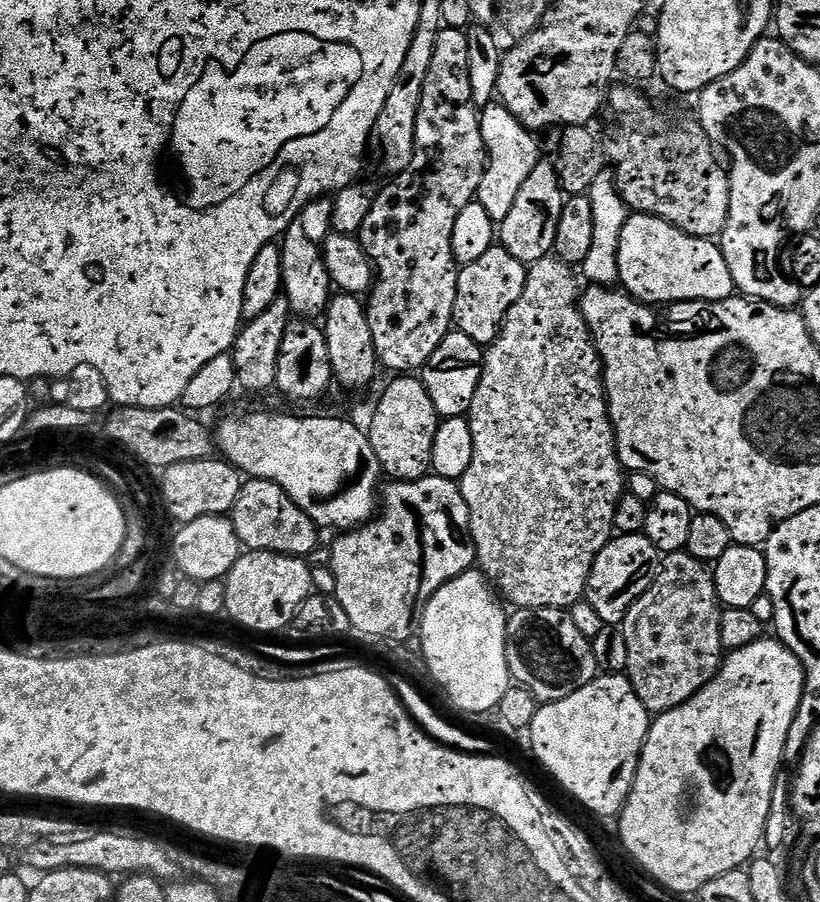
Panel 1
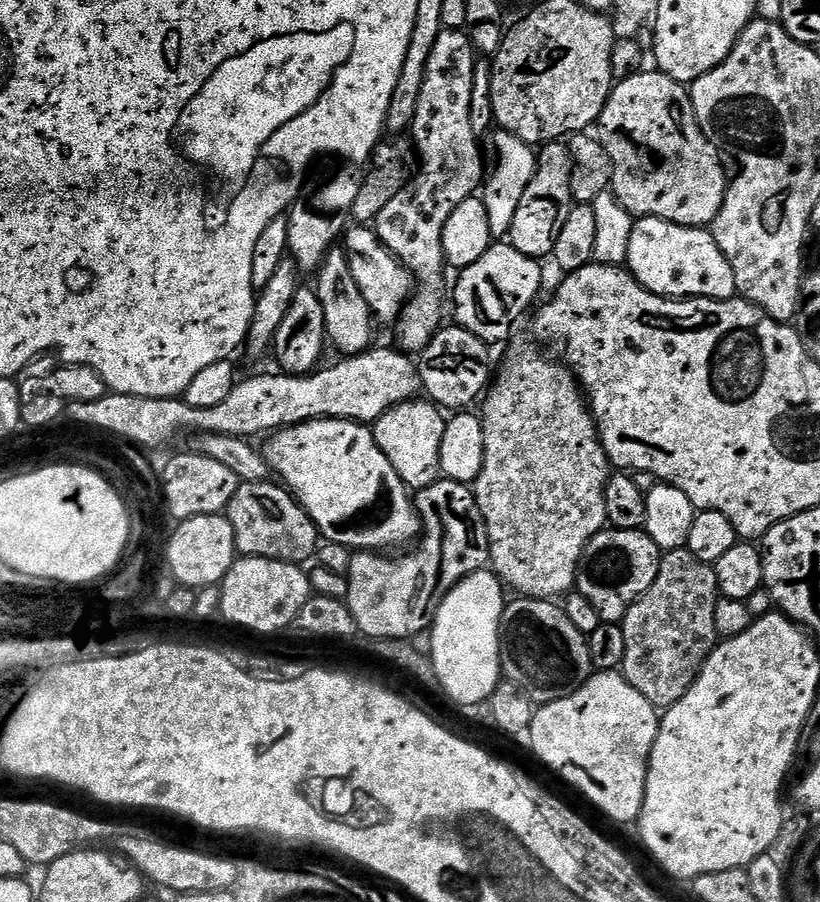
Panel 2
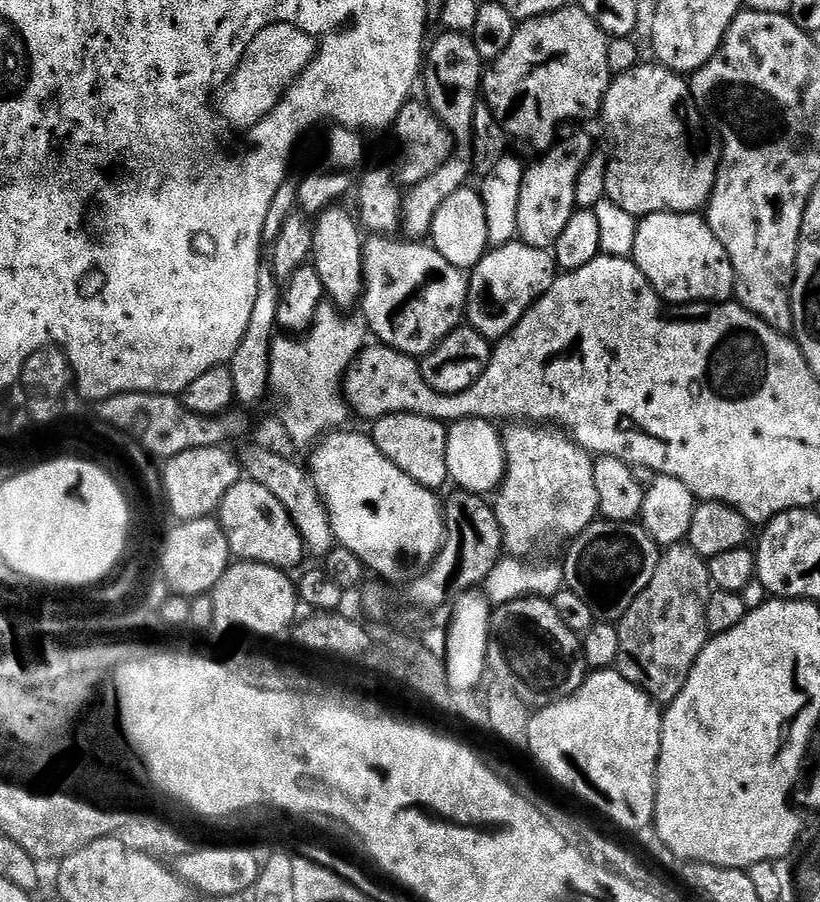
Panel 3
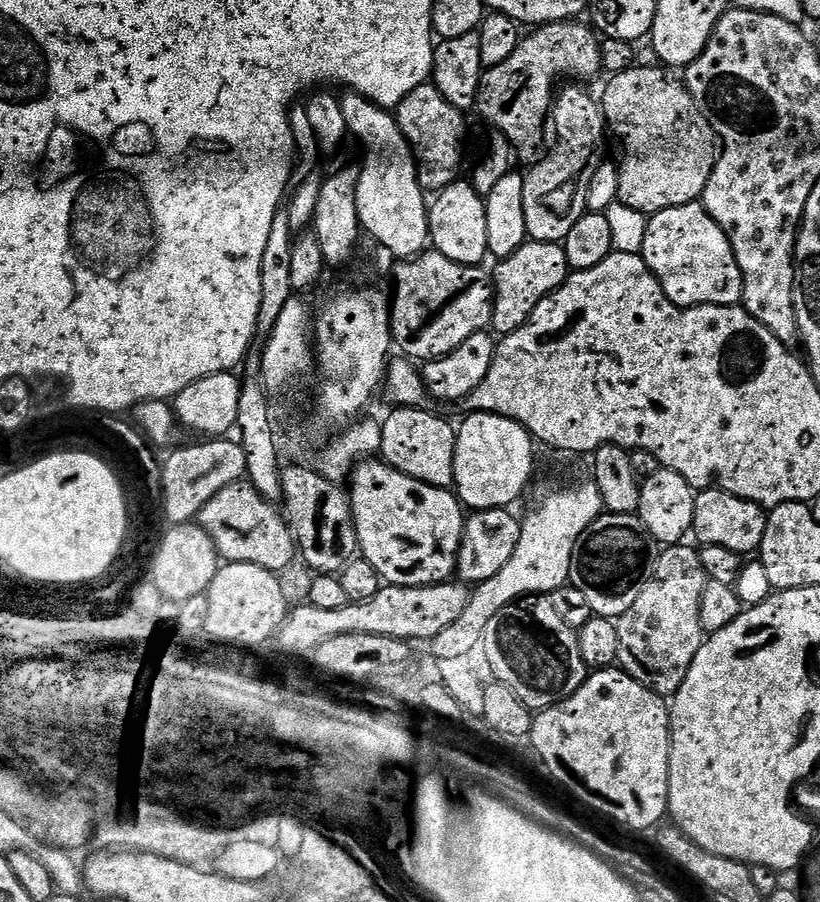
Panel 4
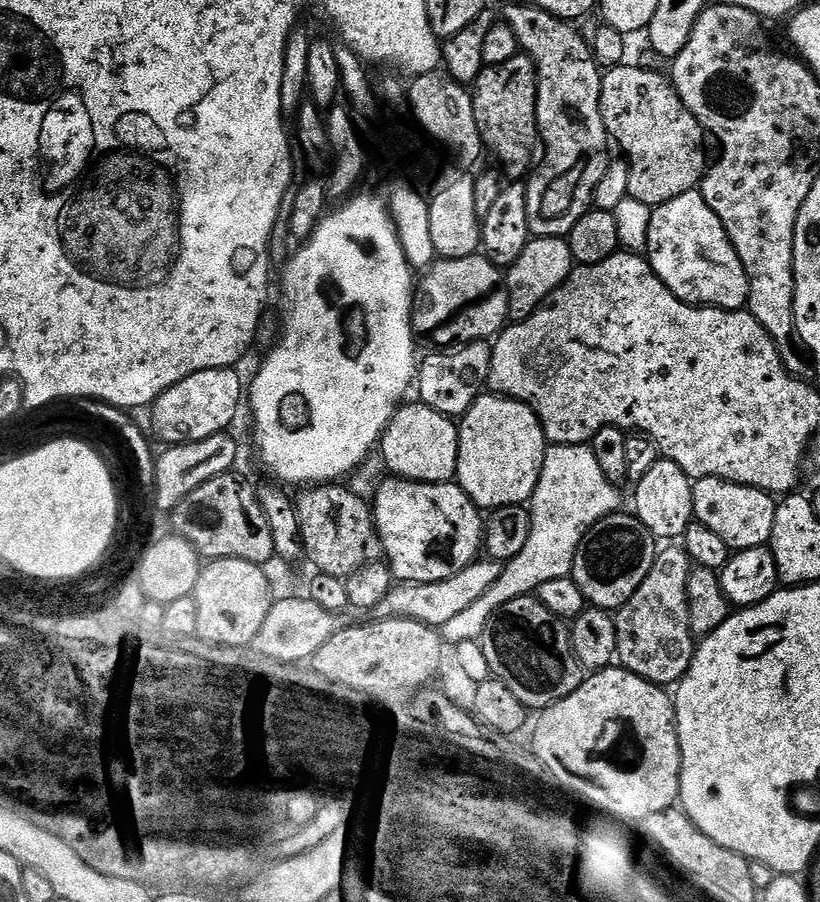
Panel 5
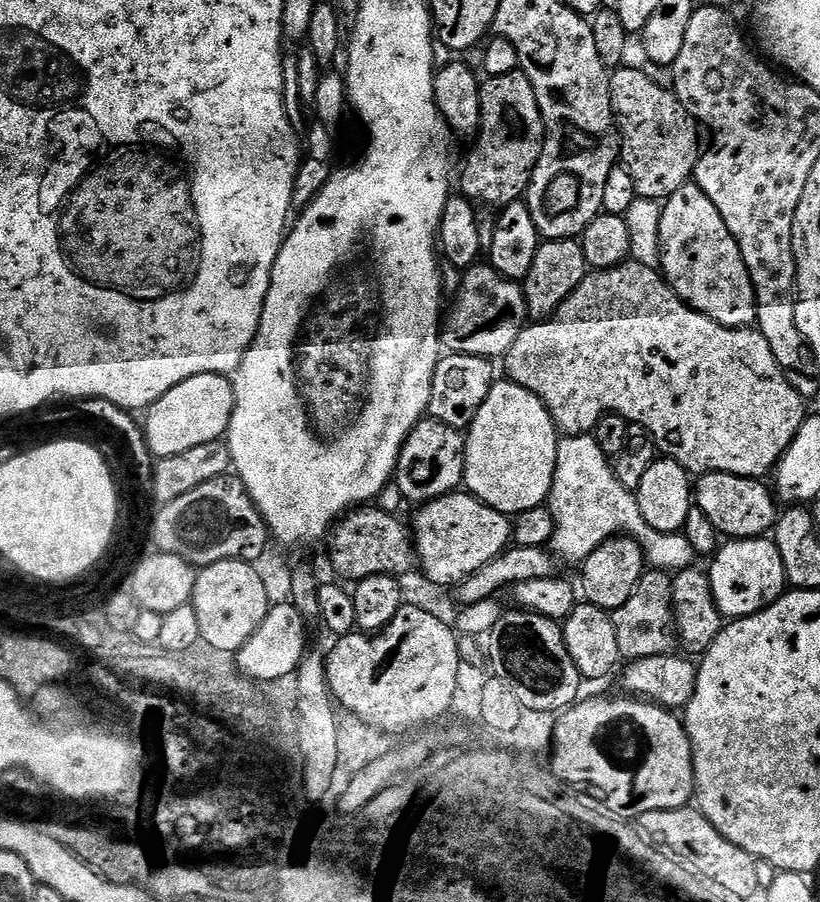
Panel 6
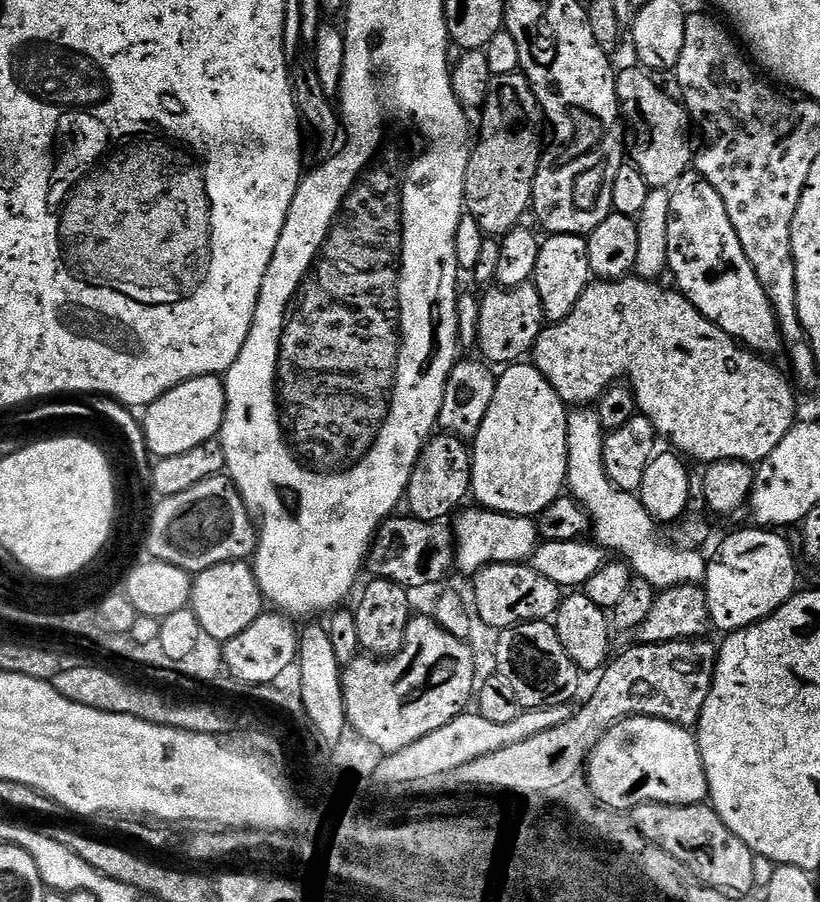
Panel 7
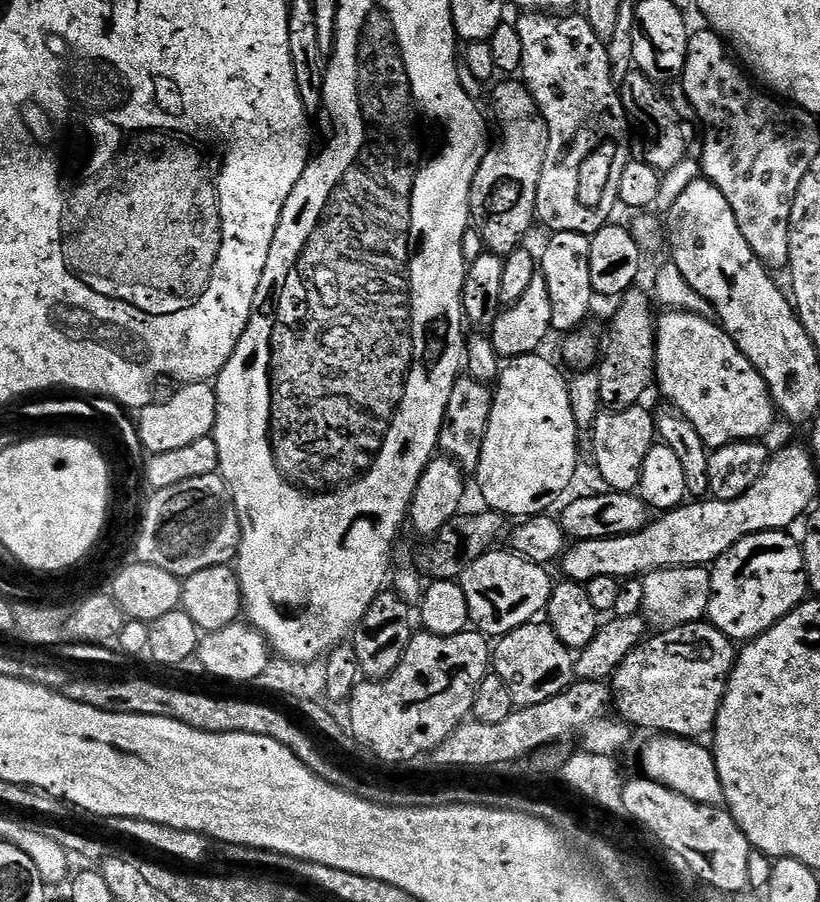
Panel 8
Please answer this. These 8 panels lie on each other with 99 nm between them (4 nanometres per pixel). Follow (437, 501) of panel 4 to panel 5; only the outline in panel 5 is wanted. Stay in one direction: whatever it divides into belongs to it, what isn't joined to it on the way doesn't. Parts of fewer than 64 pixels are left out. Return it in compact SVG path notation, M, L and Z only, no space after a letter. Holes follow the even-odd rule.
M388 478L376 492L374 515L386 564L393 577L406 584L454 578L454 574L476 563L486 544L485 517L456 482L419 484Z

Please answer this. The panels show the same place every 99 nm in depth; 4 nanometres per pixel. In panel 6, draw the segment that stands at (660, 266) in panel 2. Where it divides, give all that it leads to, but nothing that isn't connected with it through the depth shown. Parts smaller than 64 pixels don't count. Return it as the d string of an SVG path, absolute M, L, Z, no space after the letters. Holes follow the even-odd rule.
M695 182L683 184L662 204L662 226L660 227L660 268L668 285L676 291L677 296L695 312L709 316L727 328L746 328L756 322L756 295L750 282L750 274L746 270L746 262L742 262L742 254L738 250L738 242L726 230L726 222L722 222L722 214L718 214L718 206L706 198L706 194Z

